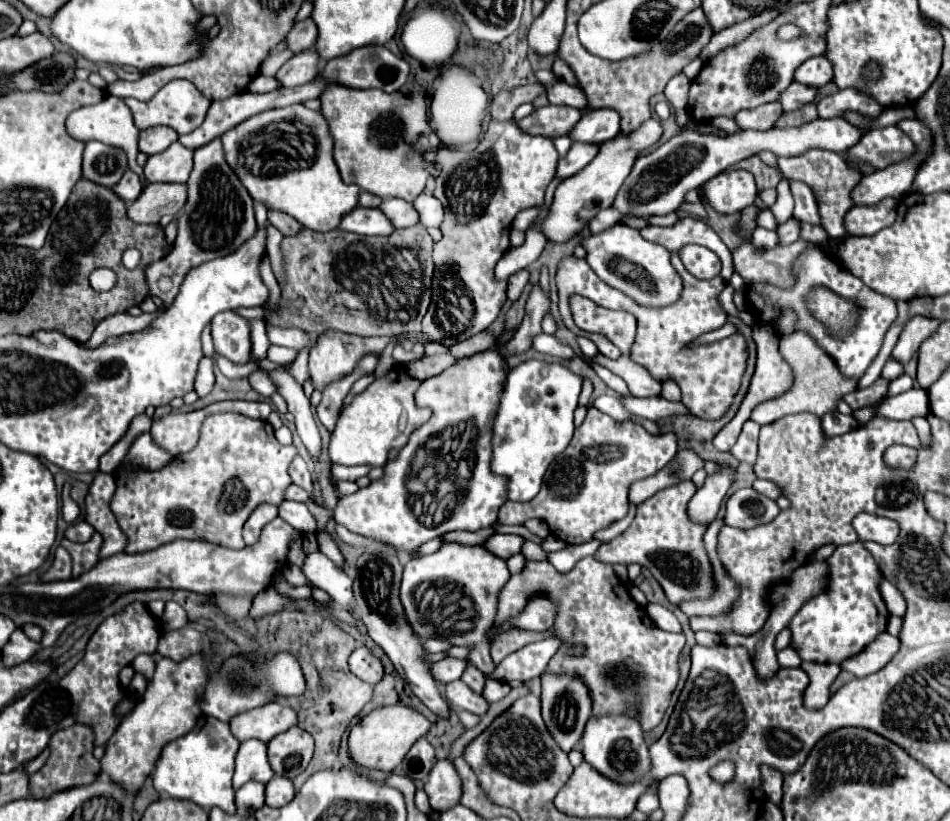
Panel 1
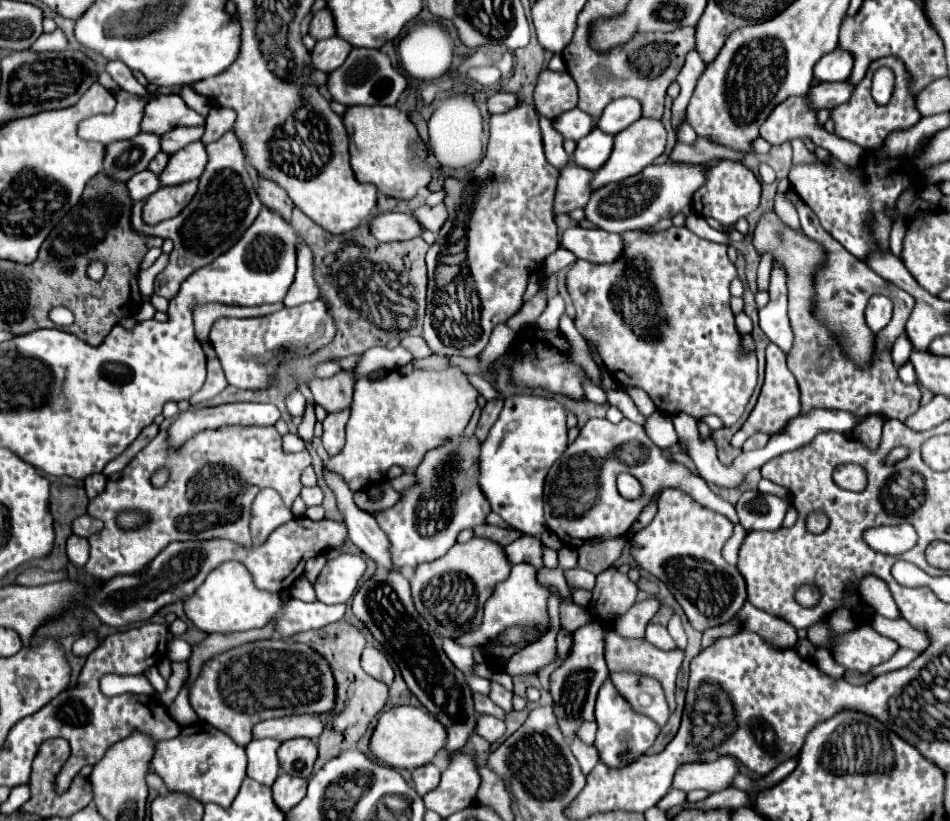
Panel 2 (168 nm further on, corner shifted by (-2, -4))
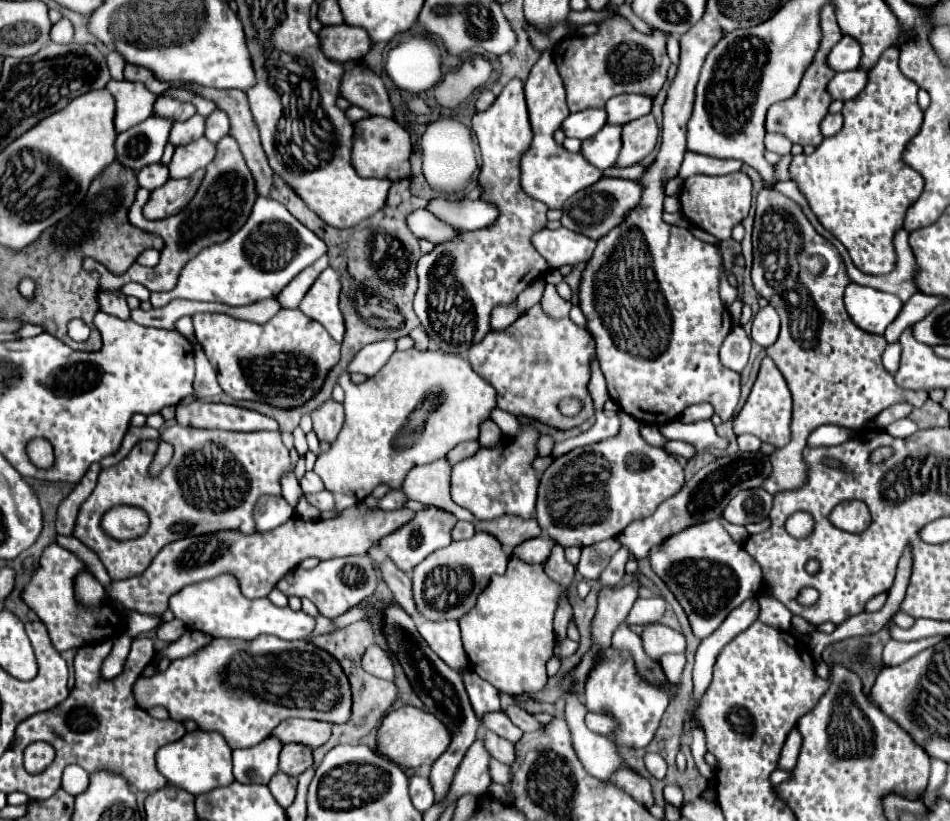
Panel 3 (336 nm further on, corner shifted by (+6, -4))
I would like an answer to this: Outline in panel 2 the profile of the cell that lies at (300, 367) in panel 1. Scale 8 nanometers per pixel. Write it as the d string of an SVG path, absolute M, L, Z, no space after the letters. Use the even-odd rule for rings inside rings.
M308 405L306 409L306 415L298 427L298 435L304 439L304 443L312 443L314 439L314 425L316 425L316 417L314 417L314 409L312 405Z

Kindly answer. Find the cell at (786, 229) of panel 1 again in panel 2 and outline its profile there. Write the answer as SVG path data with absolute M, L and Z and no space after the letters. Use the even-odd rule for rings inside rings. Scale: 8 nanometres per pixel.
M774 265L770 279L770 301L760 309L760 329L766 337L776 343L784 353L792 347L792 329L788 319L788 291L786 291L786 275L780 265Z

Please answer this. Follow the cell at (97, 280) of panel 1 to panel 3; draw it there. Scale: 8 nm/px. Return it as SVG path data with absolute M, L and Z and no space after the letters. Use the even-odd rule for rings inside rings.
M226 135L216 143L216 157L212 159L212 163L208 163L206 167L206 175L202 179L202 185L198 187L194 199L188 203L188 207L184 207L178 215L160 219L160 221L148 221L142 215L142 205L144 205L144 189L140 189L136 193L136 201L130 207L130 221L134 227L140 227L148 233L156 233L164 239L164 249L160 255L160 263L156 267L142 267L142 265L132 265L122 277L114 277L106 267L100 263L96 263L91 258L83 260L83 268L87 271L97 271L100 275L100 289L102 291L120 291L128 282L134 281L142 283L148 289L154 291L170 291L176 287L180 271L184 269L184 265L194 259L198 255L198 251L214 245L214 243L222 243L226 241L232 231L238 231L250 211L252 205L256 201L256 189L254 189L254 179L242 159L242 153L238 149L238 143L234 137ZM236 223L236 225L232 225Z

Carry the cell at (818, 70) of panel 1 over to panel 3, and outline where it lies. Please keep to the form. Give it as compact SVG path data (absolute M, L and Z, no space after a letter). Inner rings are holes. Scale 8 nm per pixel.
M842 37L828 55L828 67L836 73L852 71L860 63L860 45L852 37Z

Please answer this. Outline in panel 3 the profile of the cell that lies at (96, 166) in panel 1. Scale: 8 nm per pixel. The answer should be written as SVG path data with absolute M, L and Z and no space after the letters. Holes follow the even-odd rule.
M148 117L146 121L134 125L132 129L118 133L116 137L116 161L124 163L124 167L132 167L132 171L140 171L140 167L158 163L164 145L168 143L172 121L162 117Z

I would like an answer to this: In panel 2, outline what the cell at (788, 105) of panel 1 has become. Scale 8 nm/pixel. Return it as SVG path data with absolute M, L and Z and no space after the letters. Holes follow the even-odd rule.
M838 81L838 83L820 83L808 91L812 109L832 109L836 105L846 103L854 93L854 85L850 81Z

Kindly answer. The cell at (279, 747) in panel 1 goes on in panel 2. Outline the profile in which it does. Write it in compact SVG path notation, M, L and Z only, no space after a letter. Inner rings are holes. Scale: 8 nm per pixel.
M290 739L280 745L278 761L280 769L288 775L296 775L308 779L312 775L312 767L316 761L316 743L312 739Z

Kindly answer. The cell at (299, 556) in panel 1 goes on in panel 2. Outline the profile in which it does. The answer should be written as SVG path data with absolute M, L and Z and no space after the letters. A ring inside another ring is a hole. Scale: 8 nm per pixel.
M304 575L296 581L296 589L294 589L294 585L290 587L290 593L292 593L292 597L296 597L300 601L314 601L316 599L314 587L308 583L308 579Z

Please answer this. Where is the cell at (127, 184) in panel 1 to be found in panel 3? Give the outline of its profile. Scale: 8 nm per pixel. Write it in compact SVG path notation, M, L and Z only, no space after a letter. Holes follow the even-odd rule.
M160 163L142 167L136 173L136 179L138 179L138 187L148 189L148 191L154 191L154 189L158 189L160 185L164 185L168 181L168 167L166 165L160 165Z

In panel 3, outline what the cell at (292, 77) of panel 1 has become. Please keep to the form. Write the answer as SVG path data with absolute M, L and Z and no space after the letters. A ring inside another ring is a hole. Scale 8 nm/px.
M350 25L322 27L322 31L318 33L318 39L324 55L328 55L332 61L338 61L338 63L360 59L372 47L372 41L366 35L366 31Z

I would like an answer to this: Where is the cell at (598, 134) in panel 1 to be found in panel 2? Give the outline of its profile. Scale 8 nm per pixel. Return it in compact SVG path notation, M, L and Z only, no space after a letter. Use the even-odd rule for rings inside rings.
M620 97L604 109L602 117L598 119L598 129L610 135L616 135L618 131L624 131L626 127L630 127L640 117L642 117L640 101L630 97Z

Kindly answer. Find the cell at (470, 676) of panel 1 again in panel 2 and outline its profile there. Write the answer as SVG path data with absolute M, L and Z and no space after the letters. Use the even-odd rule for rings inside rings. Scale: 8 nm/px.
M474 693L474 703L476 703L476 711L478 711L478 713L482 713L482 715L492 715L492 717L504 721L506 713L504 713L500 707L496 707L496 705L490 701L490 697L484 697L484 695L480 695L480 693Z

